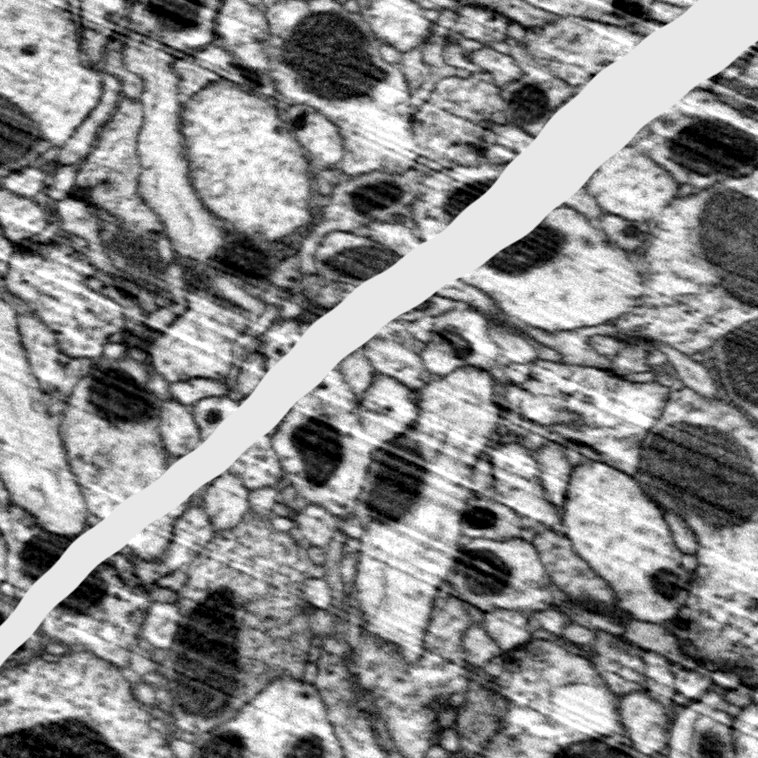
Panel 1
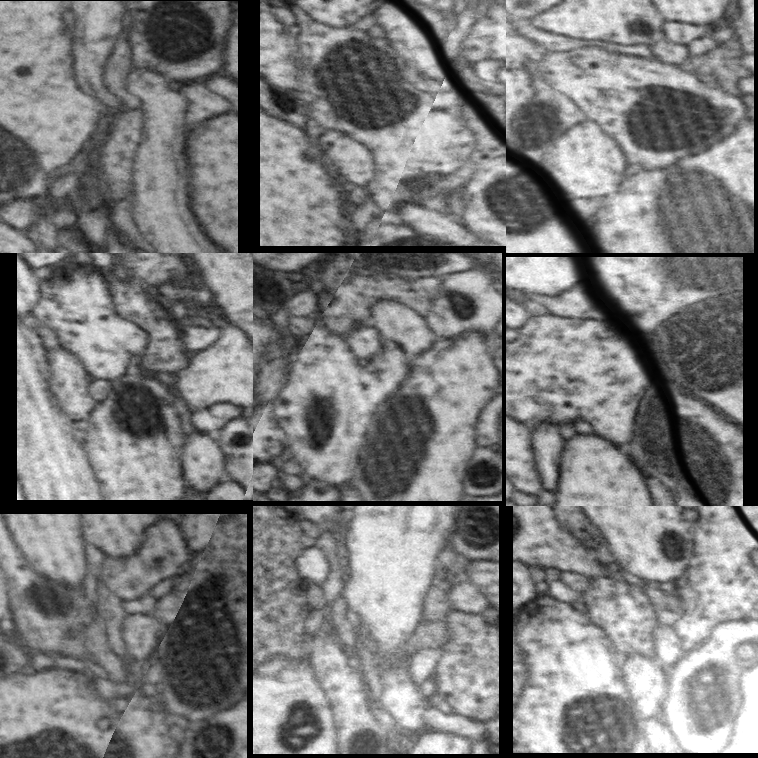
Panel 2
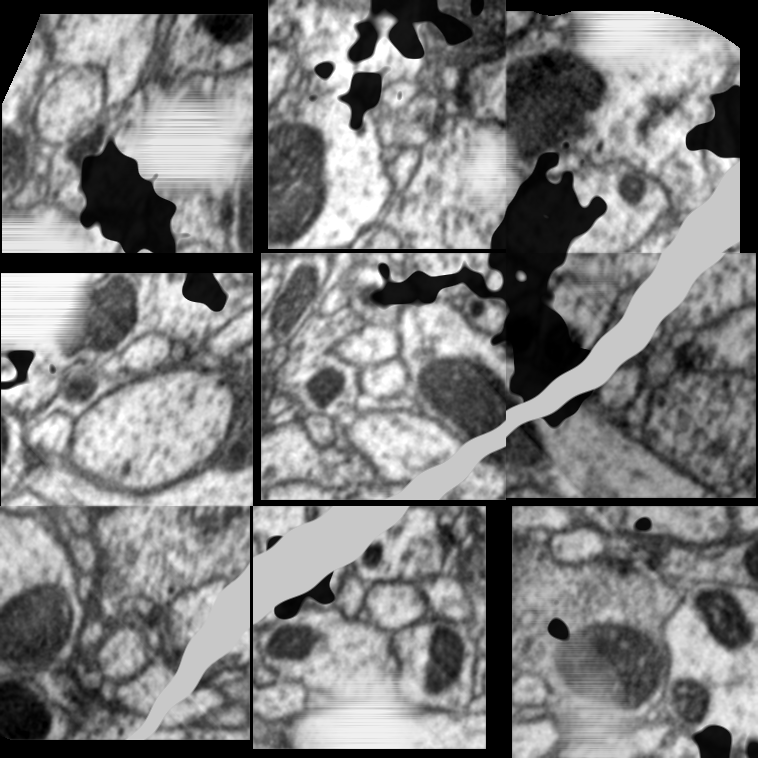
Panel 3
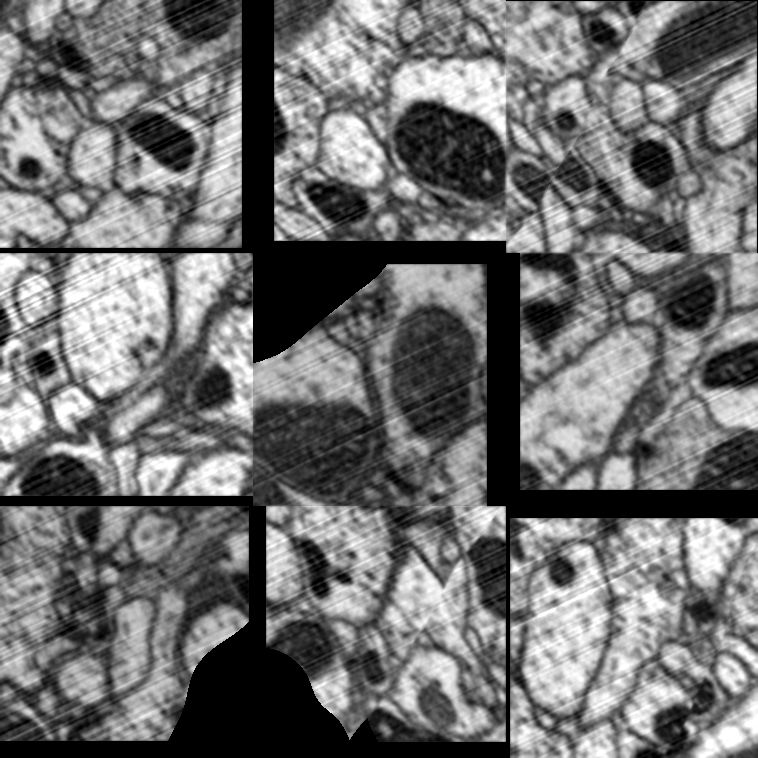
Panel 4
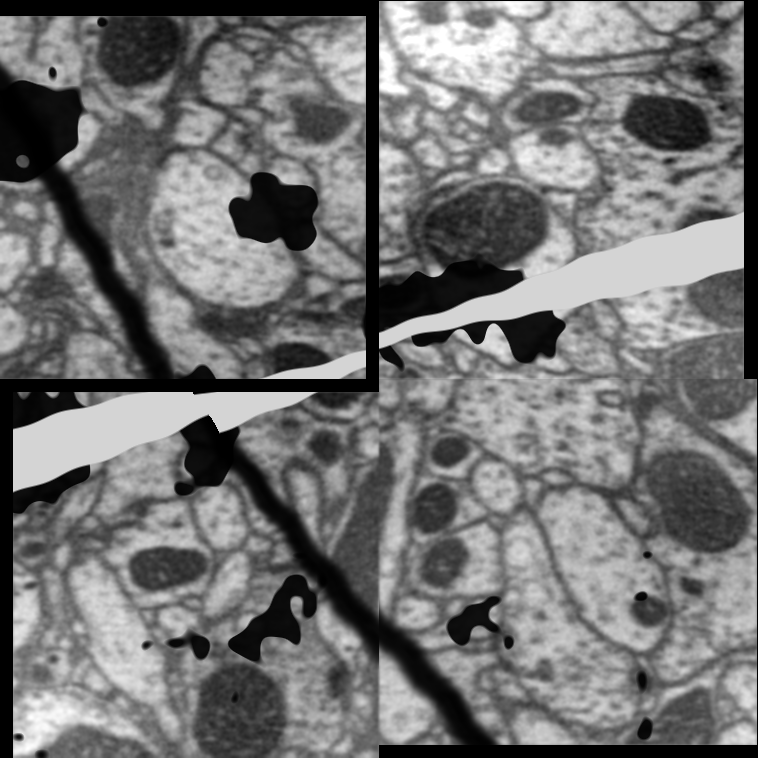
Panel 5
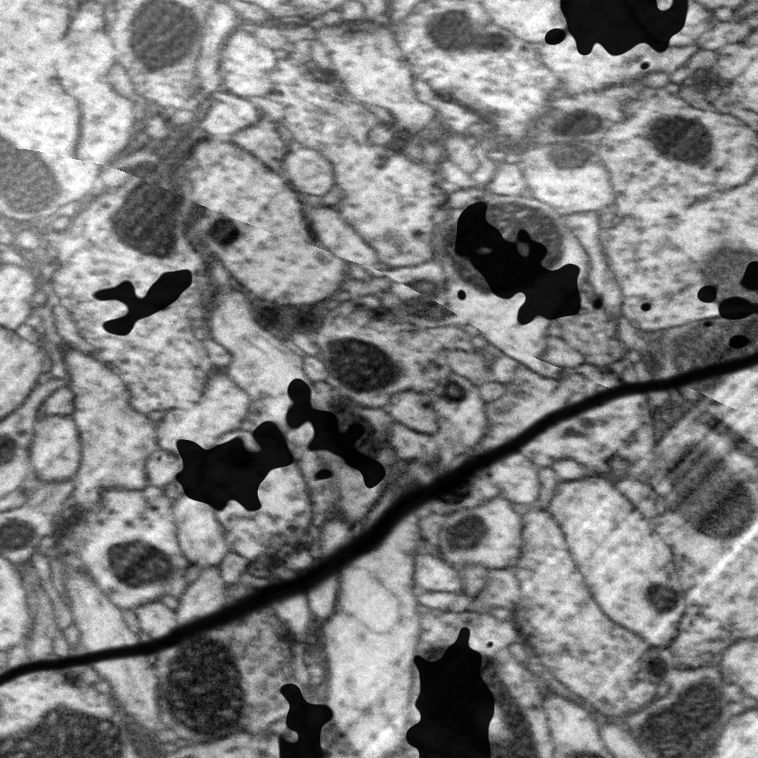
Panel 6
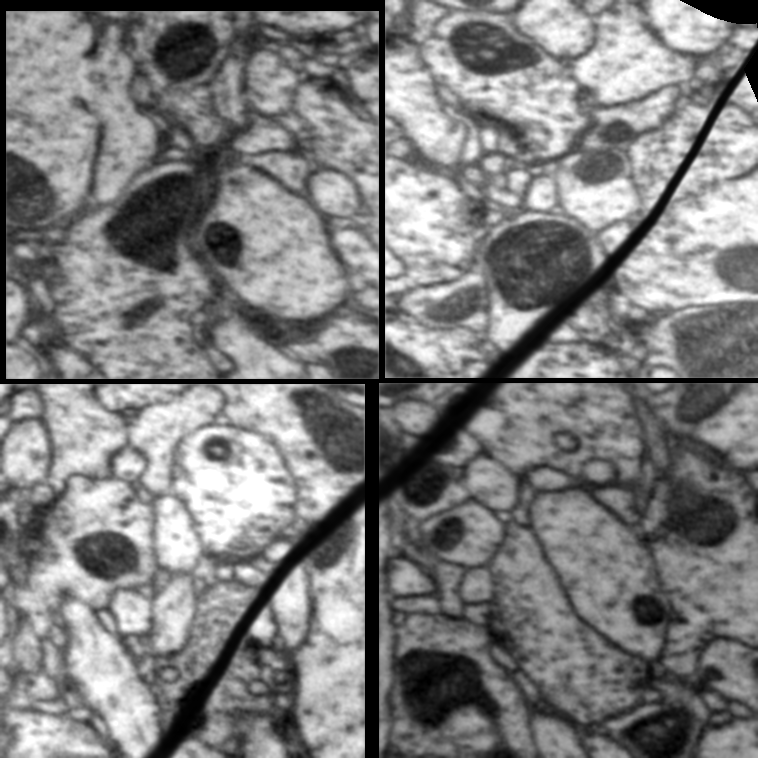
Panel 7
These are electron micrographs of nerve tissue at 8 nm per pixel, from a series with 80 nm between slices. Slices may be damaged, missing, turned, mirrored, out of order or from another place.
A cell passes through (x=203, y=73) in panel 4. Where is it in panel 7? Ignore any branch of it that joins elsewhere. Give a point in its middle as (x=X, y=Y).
(x=133, y=613)

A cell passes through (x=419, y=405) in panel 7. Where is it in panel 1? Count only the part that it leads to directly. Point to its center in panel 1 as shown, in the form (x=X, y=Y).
(x=390, y=358)

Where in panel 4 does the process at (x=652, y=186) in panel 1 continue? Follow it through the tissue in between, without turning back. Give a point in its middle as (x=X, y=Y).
(x=348, y=152)

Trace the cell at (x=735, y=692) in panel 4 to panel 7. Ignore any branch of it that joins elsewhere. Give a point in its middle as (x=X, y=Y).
(x=406, y=577)

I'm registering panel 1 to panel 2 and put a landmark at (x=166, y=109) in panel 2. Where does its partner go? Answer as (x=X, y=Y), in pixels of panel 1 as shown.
(x=163, y=88)

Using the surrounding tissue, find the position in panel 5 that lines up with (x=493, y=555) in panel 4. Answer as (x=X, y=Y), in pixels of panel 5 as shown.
(x=336, y=124)

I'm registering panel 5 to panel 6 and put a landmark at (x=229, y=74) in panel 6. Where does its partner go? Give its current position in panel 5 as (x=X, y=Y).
(x=205, y=85)

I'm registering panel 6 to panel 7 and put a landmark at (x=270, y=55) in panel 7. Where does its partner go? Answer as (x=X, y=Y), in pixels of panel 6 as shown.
(x=246, y=38)

